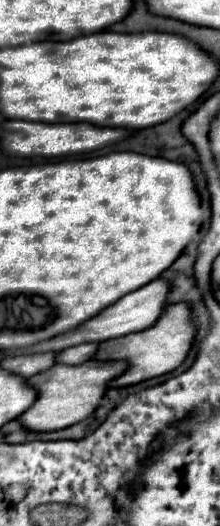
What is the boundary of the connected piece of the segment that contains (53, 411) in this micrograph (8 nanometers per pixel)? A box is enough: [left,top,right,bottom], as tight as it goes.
[17,360,127,432]

